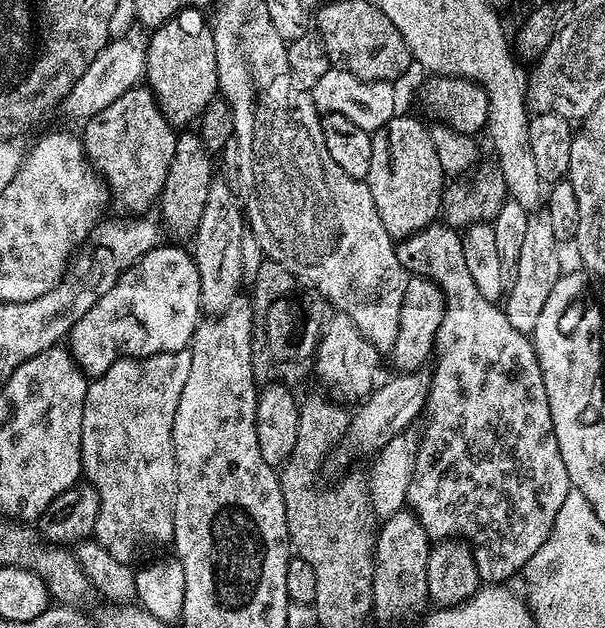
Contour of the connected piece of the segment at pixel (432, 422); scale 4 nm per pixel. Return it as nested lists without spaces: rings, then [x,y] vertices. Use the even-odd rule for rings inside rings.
[[[443,221],[431,223],[422,230],[415,231],[407,239],[399,240],[396,243],[396,252],[398,261],[402,261],[409,276],[422,275],[434,281],[444,294],[442,325],[438,325],[438,337],[434,348],[436,368],[431,368],[430,371],[432,384],[428,390],[426,418],[423,420],[424,431],[422,430],[419,436],[417,459],[414,461],[413,476],[410,477],[407,506],[418,517],[418,521],[422,521],[422,529],[426,529],[429,540],[463,539],[472,548],[481,580],[488,585],[504,585],[512,581],[508,579],[514,578],[515,575],[517,578],[530,561],[530,557],[534,557],[534,553],[542,549],[542,545],[554,529],[556,518],[562,509],[562,501],[566,501],[566,493],[570,489],[566,465],[562,461],[562,453],[558,453],[558,437],[554,437],[554,421],[550,417],[550,401],[546,397],[546,385],[542,381],[542,369],[536,356],[536,346],[525,332],[514,329],[507,311],[499,302],[482,297],[481,291],[474,286],[470,268],[466,265],[466,256],[462,253],[462,234],[457,228],[449,227]]]

